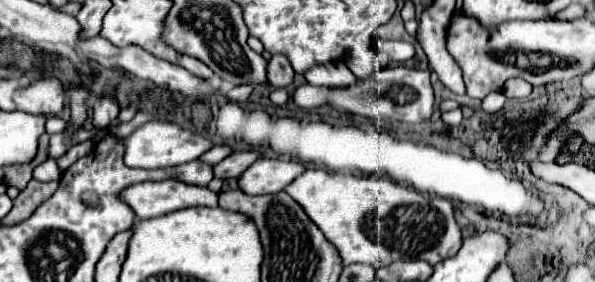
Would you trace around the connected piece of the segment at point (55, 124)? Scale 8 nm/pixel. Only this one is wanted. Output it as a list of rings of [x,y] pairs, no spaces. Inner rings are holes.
[[[48,116],[48,122],[46,122],[46,132],[48,134],[58,134],[58,132],[64,132],[68,128],[68,122],[58,118],[58,116]]]

